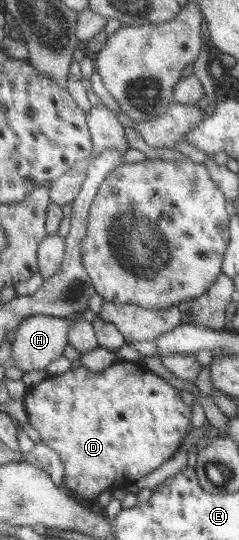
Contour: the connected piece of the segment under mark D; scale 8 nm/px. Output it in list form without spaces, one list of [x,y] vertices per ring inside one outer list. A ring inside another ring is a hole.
[[[119,361],[118,364],[113,364],[100,372],[89,371],[81,365],[80,368],[70,369],[65,374],[49,376],[39,382],[39,384],[26,385],[26,393],[23,400],[27,414],[30,416],[31,426],[41,435],[41,443],[55,450],[63,461],[63,485],[65,488],[71,489],[71,492],[75,493],[76,496],[85,499],[96,500],[101,492],[126,489],[127,486],[135,483],[142,476],[149,474],[151,470],[155,470],[157,466],[161,466],[165,460],[173,458],[173,454],[179,450],[181,440],[183,440],[183,436],[185,436],[185,432],[189,430],[189,424],[191,424],[191,420],[189,420],[191,408],[181,400],[179,390],[173,388],[167,380],[163,380],[157,374],[149,372],[149,369],[145,366],[133,362]]]

